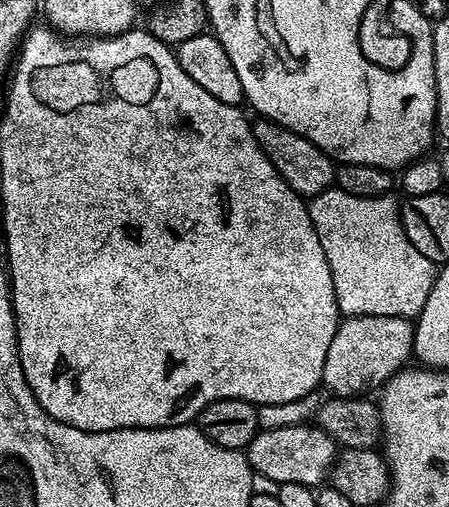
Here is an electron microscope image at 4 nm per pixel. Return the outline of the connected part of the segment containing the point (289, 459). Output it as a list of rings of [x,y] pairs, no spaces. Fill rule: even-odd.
[[[299,423],[282,429],[257,431],[246,448],[248,464],[257,476],[269,479],[272,485],[293,483],[319,488],[329,478],[332,464],[336,462],[338,444],[318,425]]]

